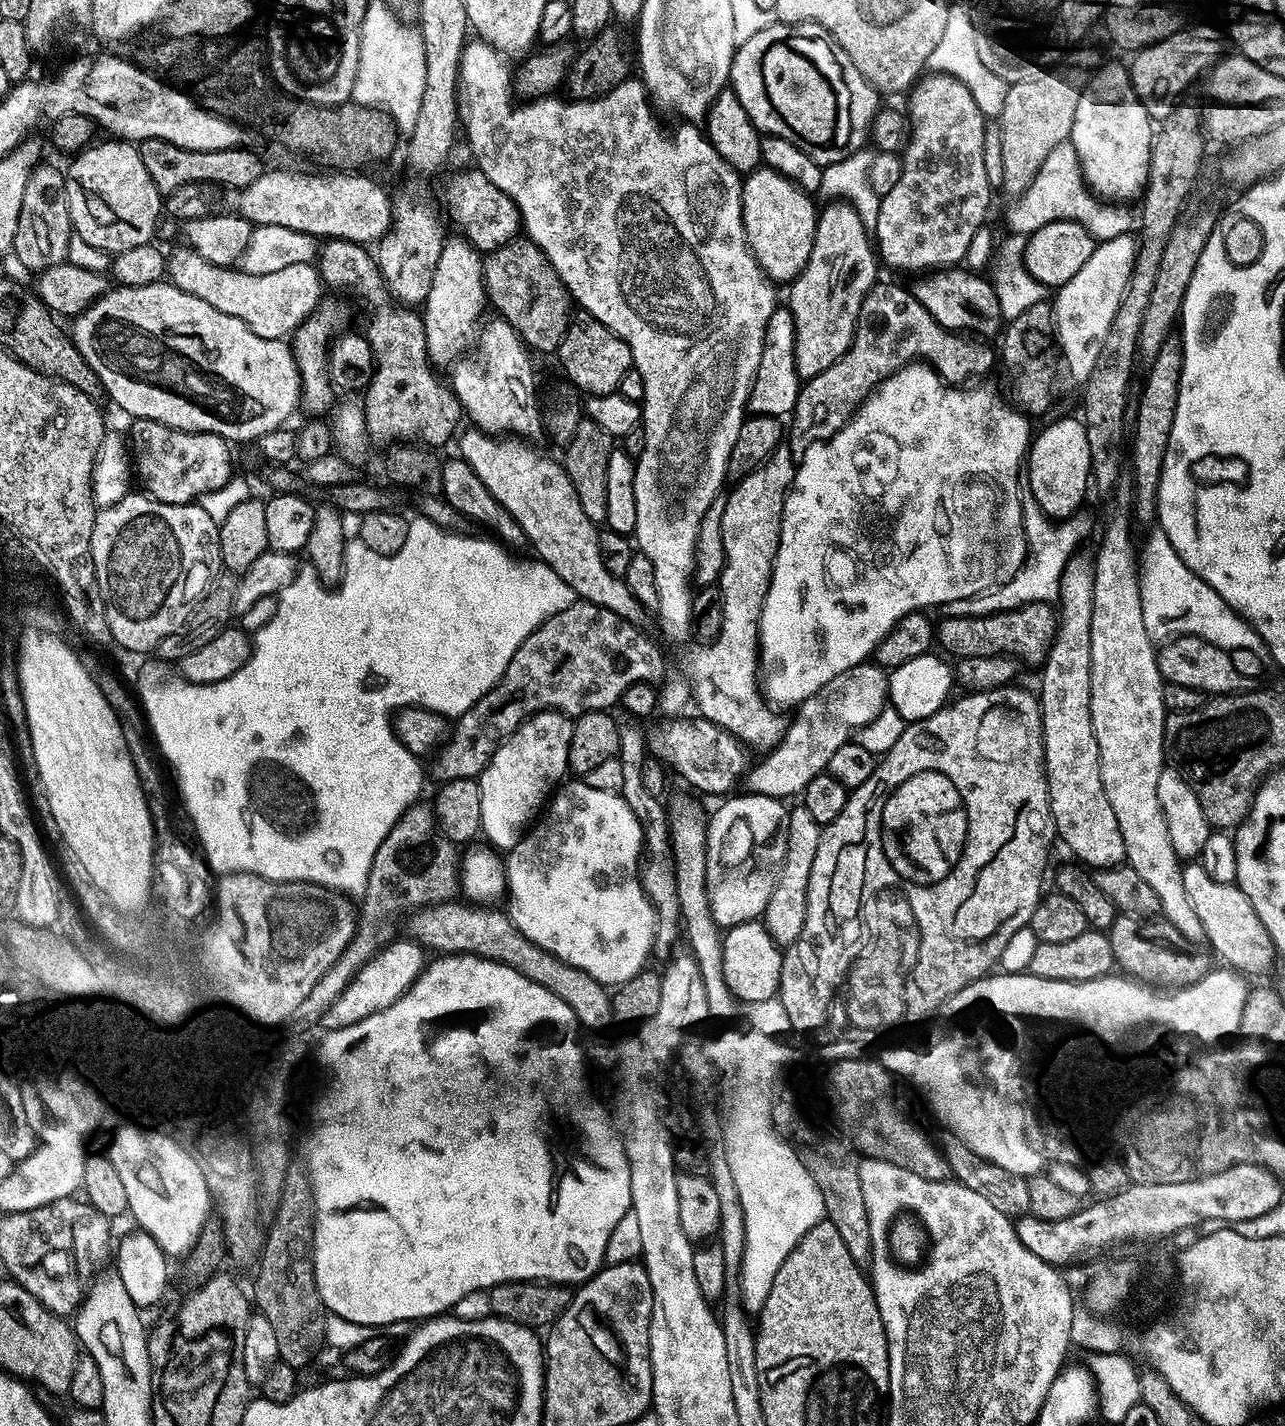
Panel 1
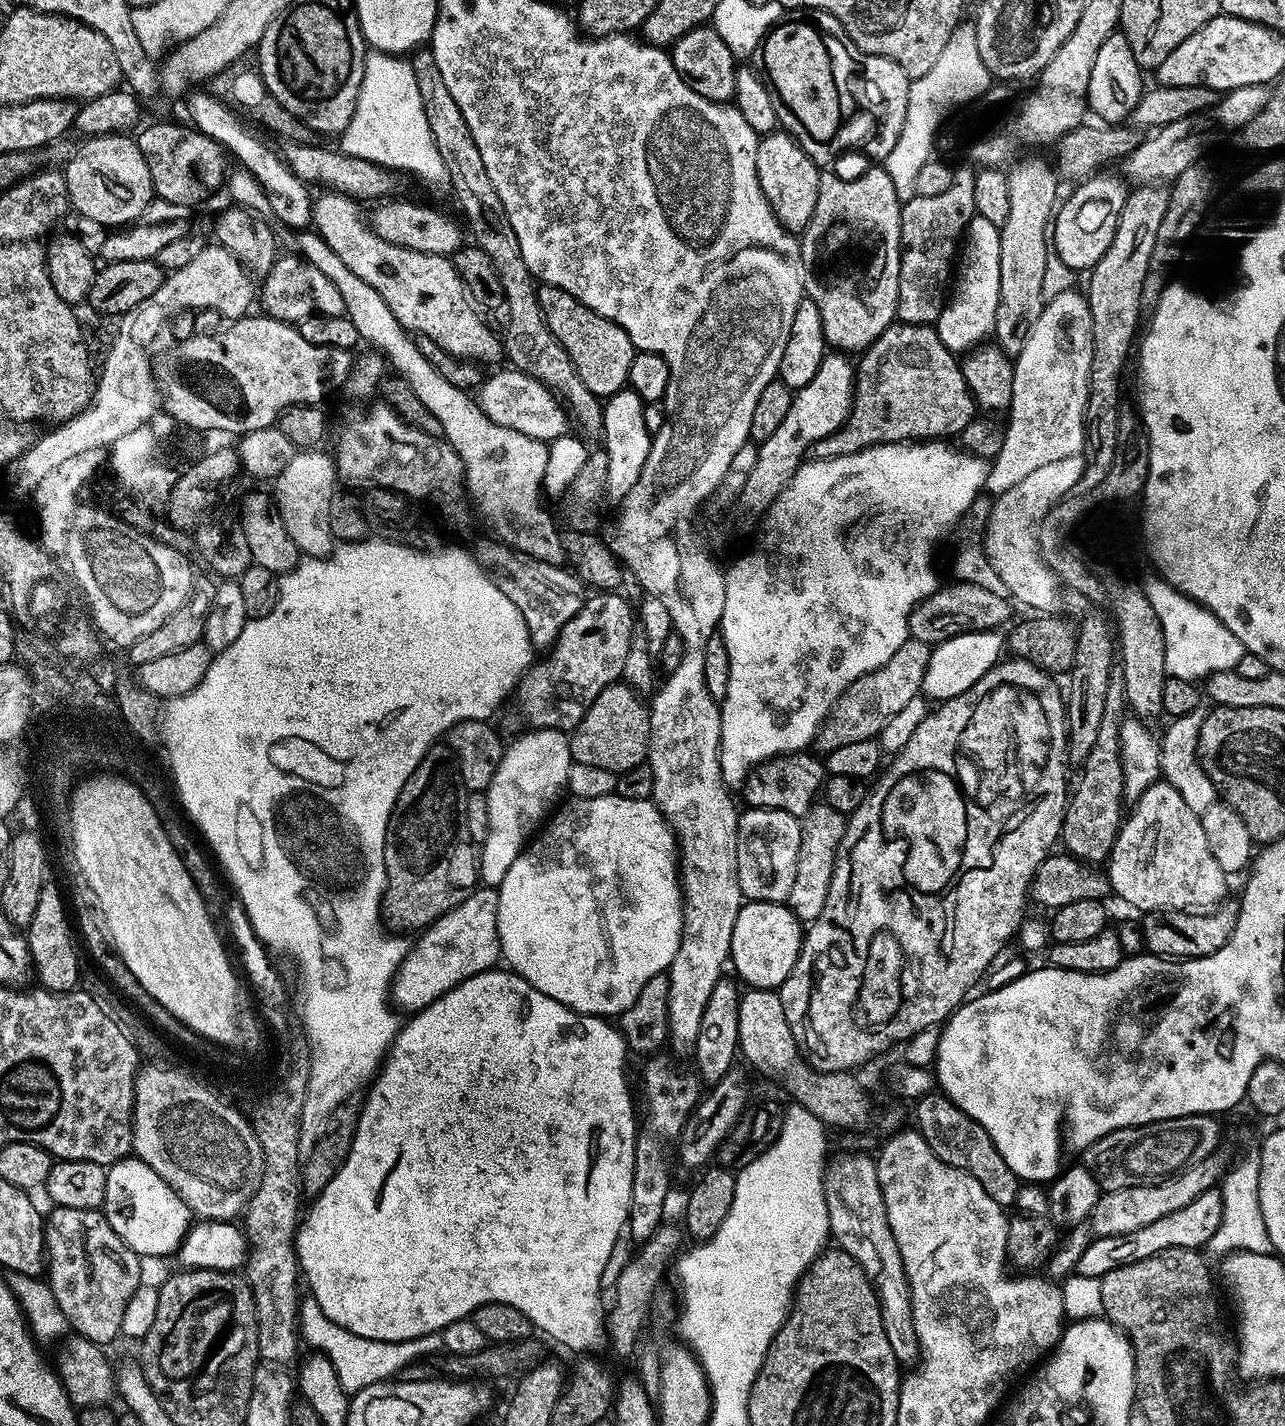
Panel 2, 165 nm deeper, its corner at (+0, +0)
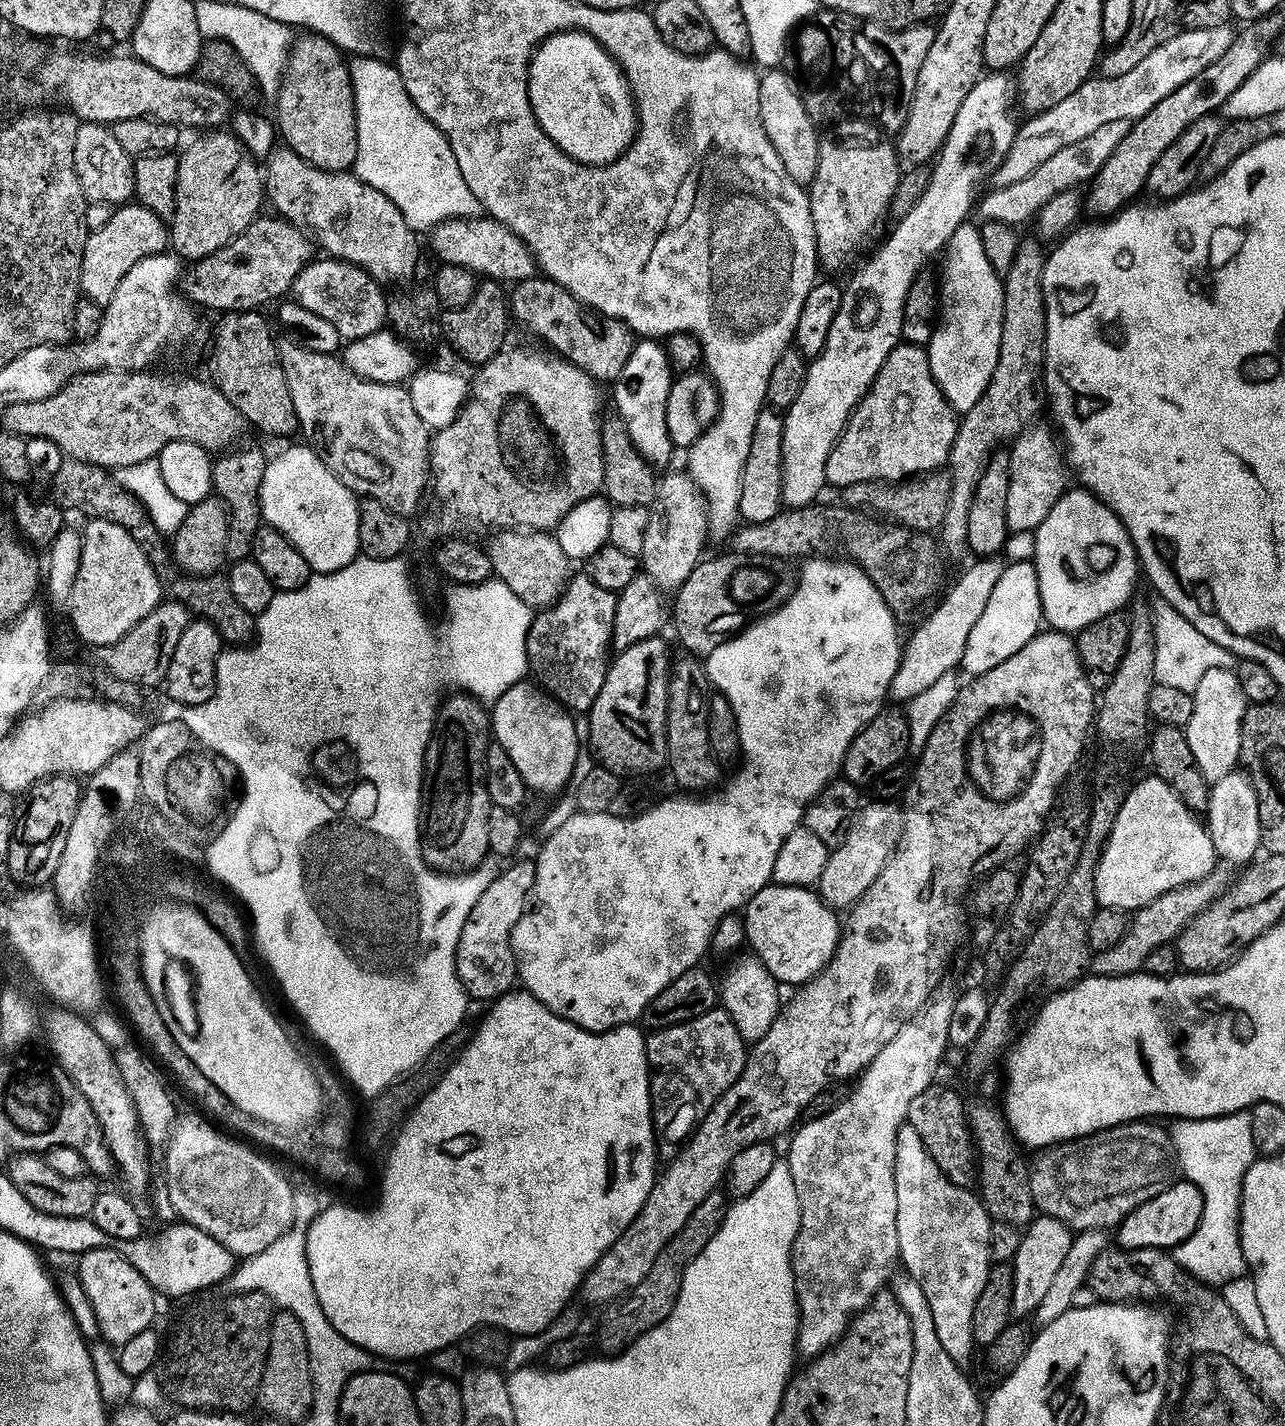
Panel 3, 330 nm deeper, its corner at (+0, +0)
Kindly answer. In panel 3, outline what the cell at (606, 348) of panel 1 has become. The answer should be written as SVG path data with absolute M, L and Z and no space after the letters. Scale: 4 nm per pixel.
M537 274L528 280L521 280L510 292L510 312L524 328L529 328L536 336L541 336L549 344L553 353L578 365L583 372L589 372L596 381L615 382L622 374L622 366L637 344L632 329L627 328L613 316L602 316L599 312L583 304L570 290L558 282Z

